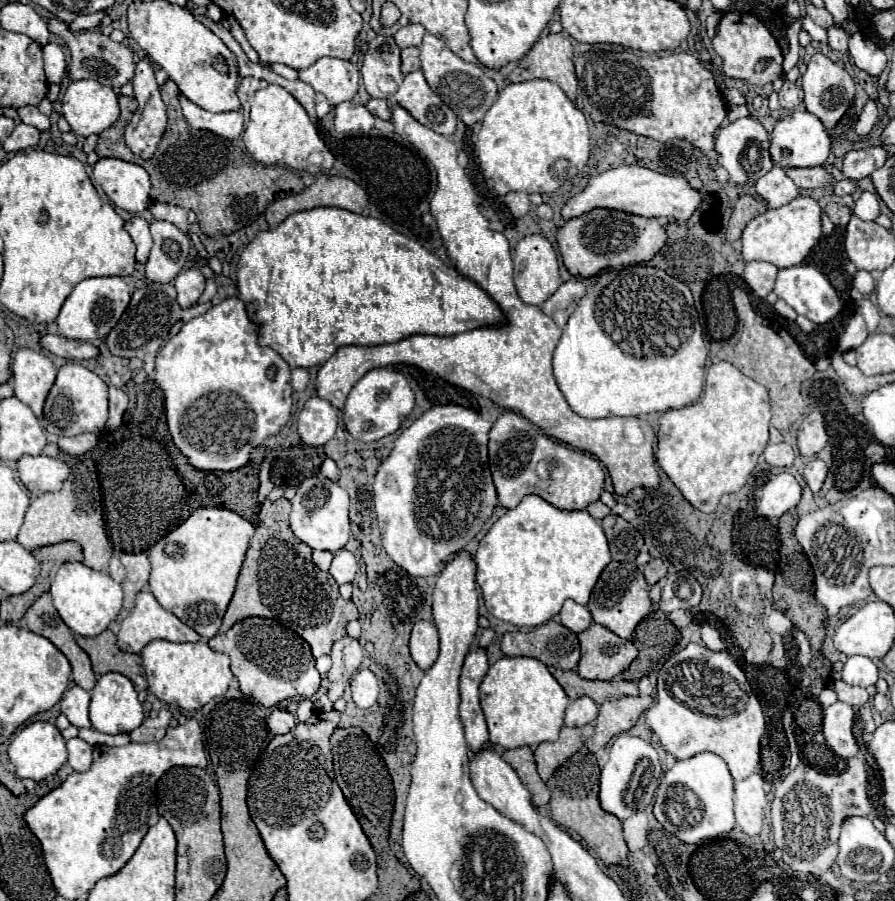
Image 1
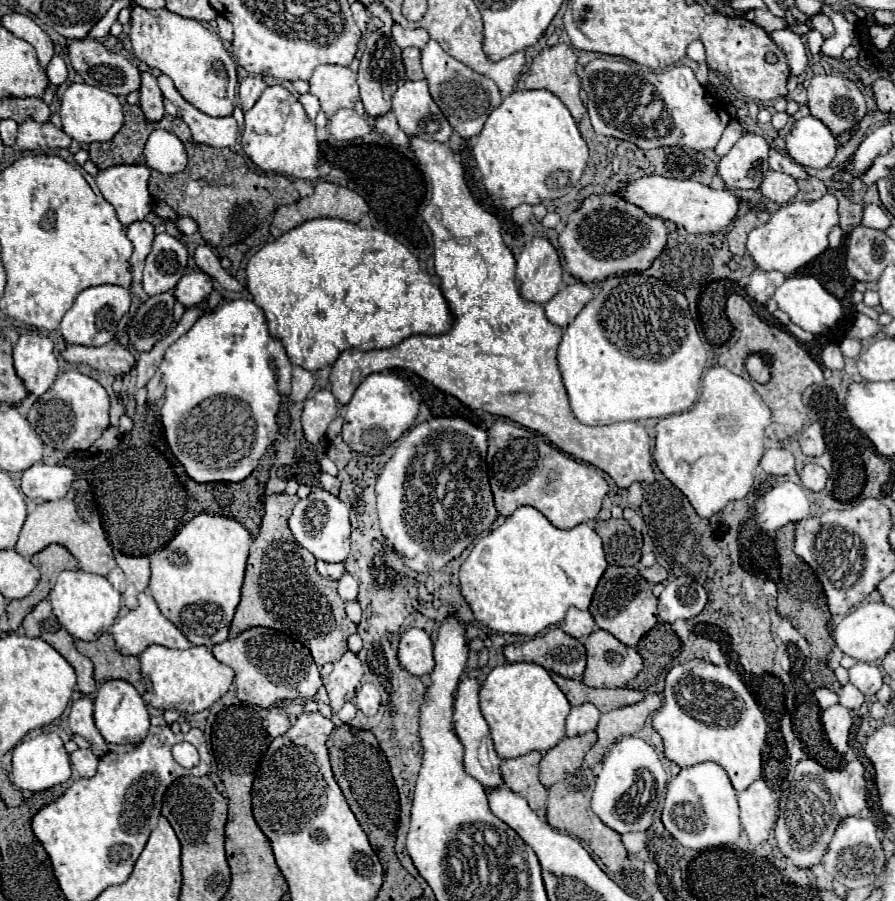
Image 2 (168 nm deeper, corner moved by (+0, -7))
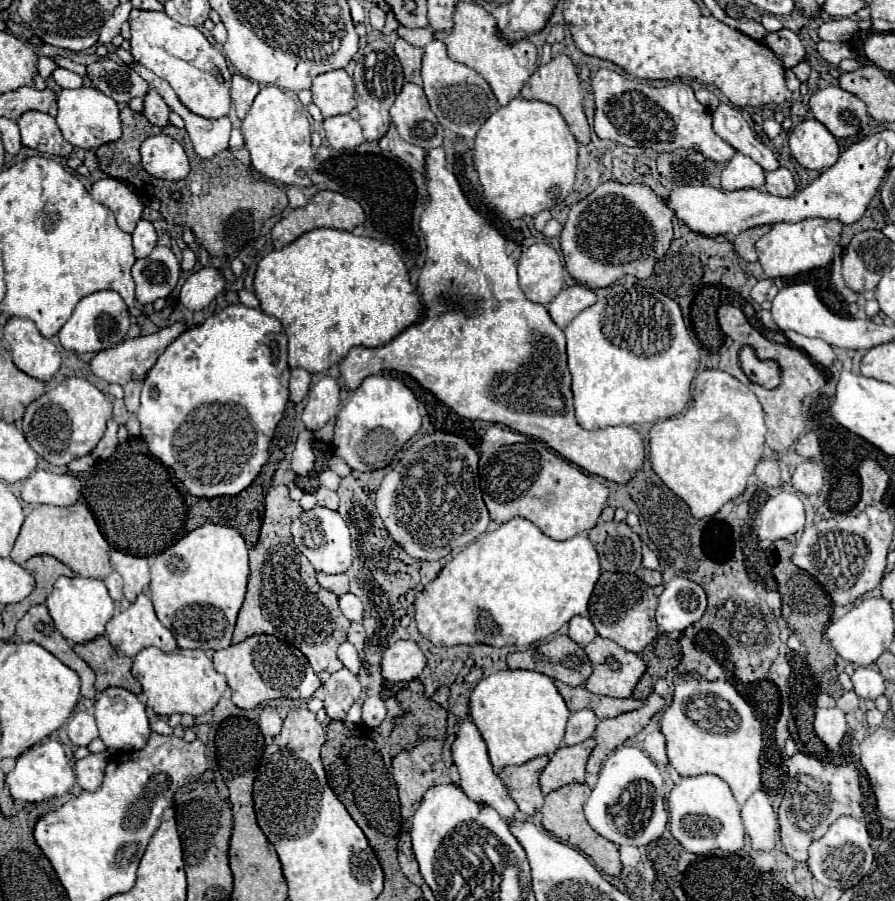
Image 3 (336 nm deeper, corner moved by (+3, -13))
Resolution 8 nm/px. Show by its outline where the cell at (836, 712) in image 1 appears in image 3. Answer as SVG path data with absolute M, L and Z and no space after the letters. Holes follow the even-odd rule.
M817 708L813 730L831 750L839 750L839 744L847 730L845 714L839 708Z

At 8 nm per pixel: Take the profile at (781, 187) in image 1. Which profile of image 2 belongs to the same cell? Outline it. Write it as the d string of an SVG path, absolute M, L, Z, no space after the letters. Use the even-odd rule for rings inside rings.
M772 170L772 172L764 178L764 182L762 182L762 186L760 186L760 192L762 192L768 200L776 202L778 206L784 206L784 204L788 204L788 202L796 196L798 186L796 186L796 180L794 180L792 176L784 174L784 172L774 172L774 170Z

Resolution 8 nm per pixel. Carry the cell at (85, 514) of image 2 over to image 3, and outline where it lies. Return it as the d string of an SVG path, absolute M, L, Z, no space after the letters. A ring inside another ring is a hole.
M77 502L71 508L57 506L37 506L33 508L19 532L19 538L11 550L11 560L17 564L25 564L29 558L37 554L49 554L63 564L67 564L77 576L105 580L113 568L109 562L109 544L99 532L95 518L91 516L85 502Z

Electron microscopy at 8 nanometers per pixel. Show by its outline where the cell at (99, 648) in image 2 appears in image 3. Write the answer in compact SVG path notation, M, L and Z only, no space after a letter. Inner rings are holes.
M105 636L87 644L73 644L73 650L97 674L95 688L99 692L109 686L121 686L133 694L141 694L141 684L131 676L131 658L117 654Z

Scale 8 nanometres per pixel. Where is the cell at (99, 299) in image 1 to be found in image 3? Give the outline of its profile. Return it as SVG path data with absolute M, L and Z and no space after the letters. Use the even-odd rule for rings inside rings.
M99 290L93 292L89 296L85 296L73 316L65 322L65 326L59 330L59 342L65 350L77 352L77 354L85 354L85 352L99 352L99 350L107 350L117 346L127 330L129 330L129 310L123 302L123 298L115 292L115 290Z

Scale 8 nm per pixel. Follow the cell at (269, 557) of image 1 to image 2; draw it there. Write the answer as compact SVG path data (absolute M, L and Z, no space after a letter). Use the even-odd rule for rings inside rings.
M272 494L266 498L266 514L260 534L250 548L242 598L230 626L230 638L254 626L282 630L302 642L310 650L314 662L322 666L340 660L348 650L346 638L354 634L358 626L344 612L344 600L336 592L336 580L320 576L314 566L316 558L296 544L288 528L288 518L296 502L298 496L288 494Z

